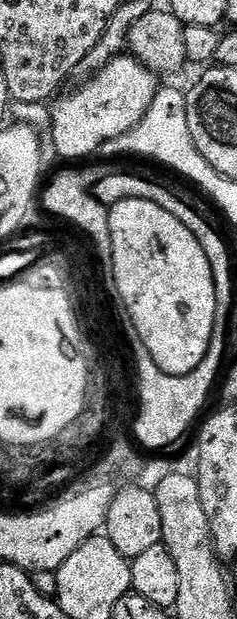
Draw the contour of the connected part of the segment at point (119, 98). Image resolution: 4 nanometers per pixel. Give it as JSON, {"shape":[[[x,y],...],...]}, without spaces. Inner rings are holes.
{"shape":[[[129,53],[118,55],[100,73],[96,73],[86,83],[78,83],[75,91],[67,90],[53,100],[50,111],[50,139],[54,142],[54,151],[62,159],[86,159],[90,154],[101,152],[108,141],[128,133],[148,113],[156,93],[160,89],[159,76],[148,70],[138,59]]]}

